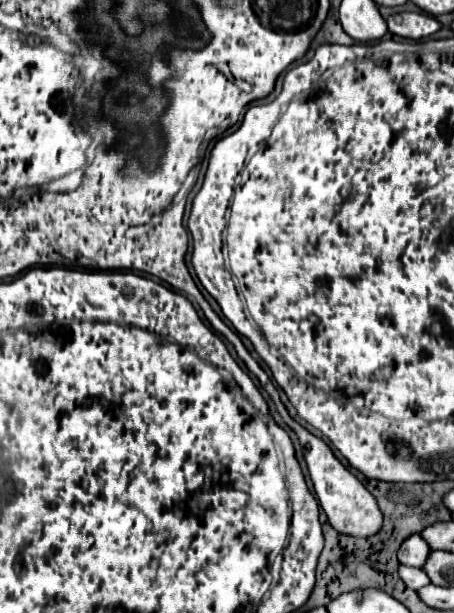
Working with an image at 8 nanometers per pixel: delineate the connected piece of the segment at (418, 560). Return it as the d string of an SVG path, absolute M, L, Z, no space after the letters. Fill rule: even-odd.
M410 535L406 537L400 547L398 547L398 561L402 565L410 565L410 567L422 567L424 565L424 555L428 555L430 547L428 543L424 543L424 539L420 539L420 535Z

